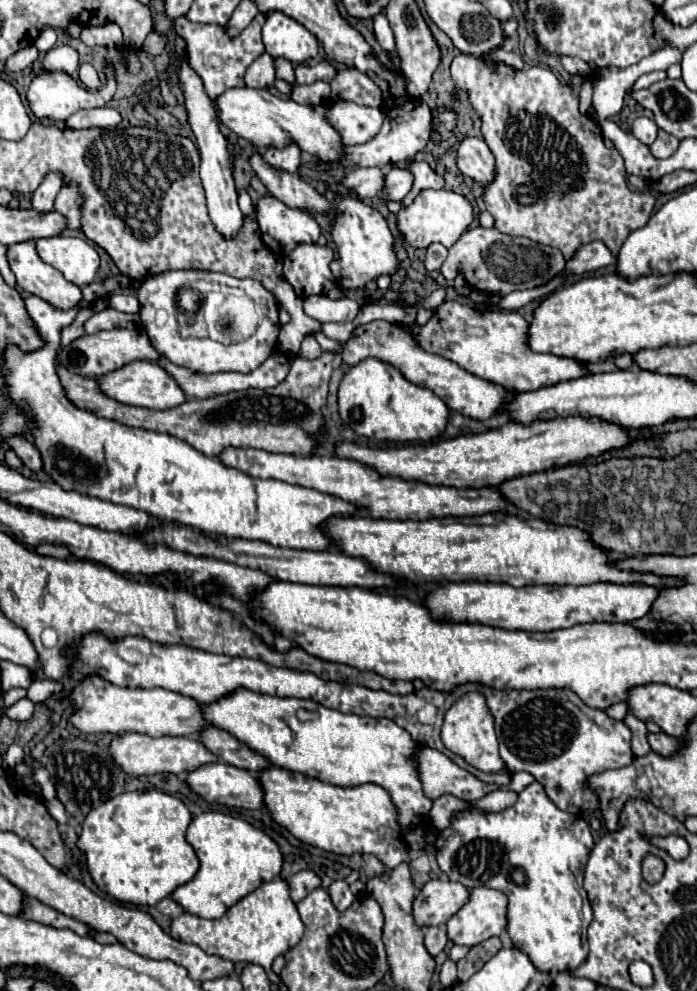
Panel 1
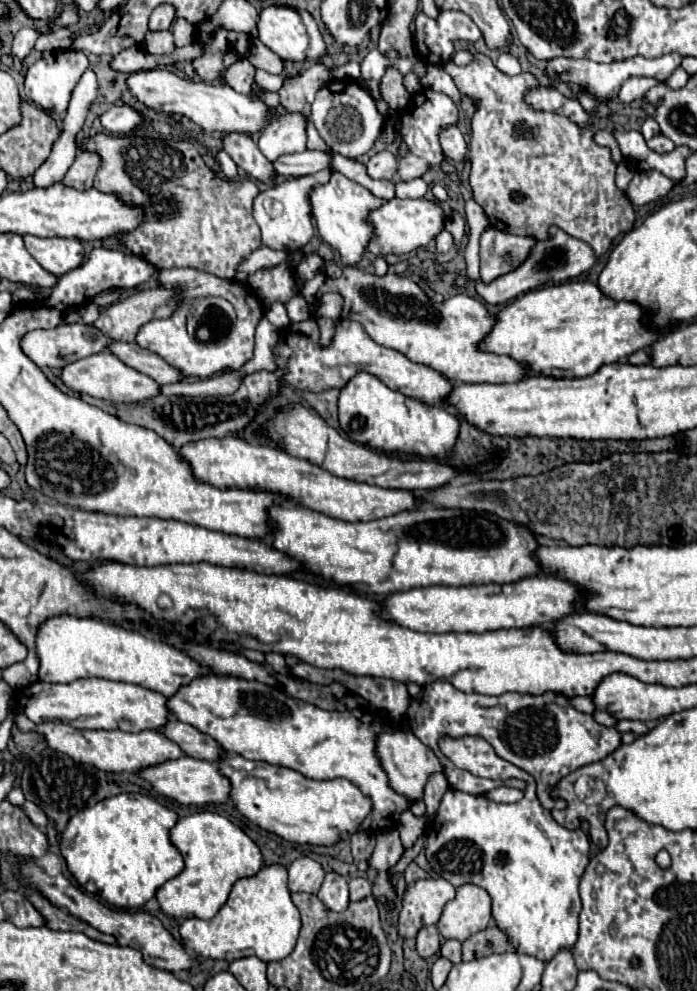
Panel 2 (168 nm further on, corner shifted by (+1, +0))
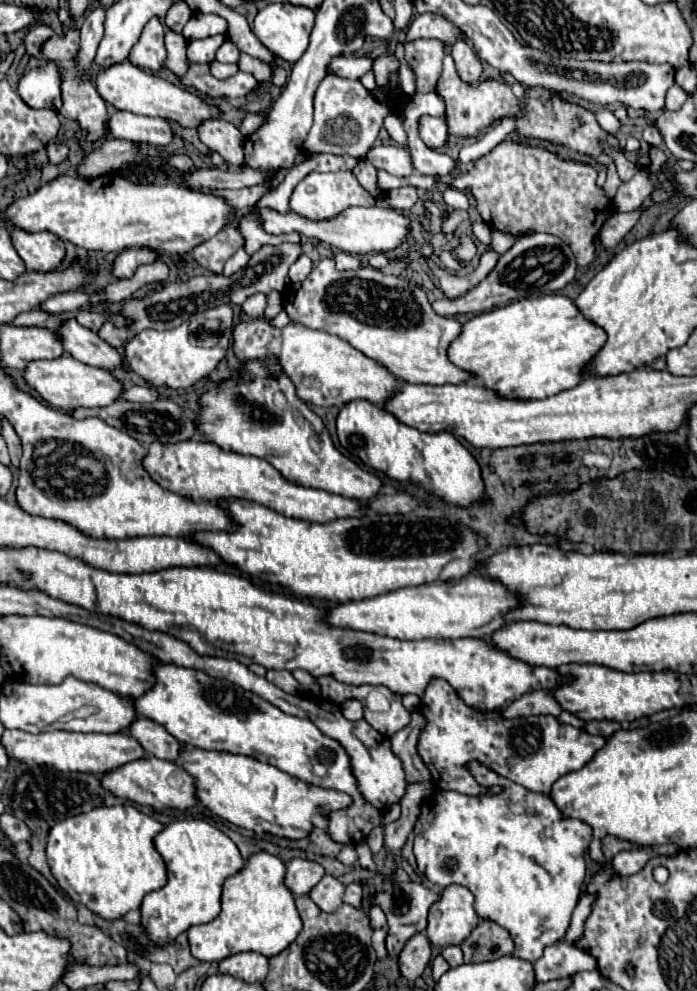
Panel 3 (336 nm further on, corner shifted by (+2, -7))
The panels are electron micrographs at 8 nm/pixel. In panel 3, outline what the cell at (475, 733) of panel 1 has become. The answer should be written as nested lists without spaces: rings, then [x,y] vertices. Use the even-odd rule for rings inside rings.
[[[471,761],[471,775],[479,781],[480,785],[485,787],[492,787],[495,785],[501,785],[503,787],[503,793],[497,795],[497,797],[467,797],[467,795],[461,795],[461,793],[455,793],[455,791],[437,791],[433,795],[429,795],[423,803],[421,803],[421,815],[417,817],[417,823],[415,823],[415,857],[417,857],[417,865],[419,865],[419,871],[431,881],[431,883],[437,883],[441,887],[449,887],[449,885],[463,885],[467,887],[473,895],[475,895],[475,909],[477,909],[477,915],[481,919],[487,919],[487,921],[493,921],[497,925],[501,925],[513,939],[515,943],[515,951],[513,951],[513,957],[519,957],[519,959],[527,959],[527,961],[537,961],[541,955],[543,955],[543,949],[547,945],[553,945],[557,941],[561,941],[571,925],[571,917],[573,917],[573,909],[577,907],[577,901],[581,897],[581,885],[585,881],[585,851],[589,847],[589,841],[591,841],[591,827],[579,819],[571,819],[571,817],[565,817],[557,805],[551,801],[549,795],[541,795],[541,793],[535,793],[535,791],[529,791],[501,775],[497,775],[495,771],[491,771],[489,767],[485,767],[483,763],[479,761]]]

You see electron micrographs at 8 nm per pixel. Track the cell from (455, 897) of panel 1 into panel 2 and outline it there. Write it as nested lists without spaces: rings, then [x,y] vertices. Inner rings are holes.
[[[442,878],[416,880],[402,894],[402,908],[398,914],[398,936],[414,938],[420,928],[436,924],[442,908],[456,896],[456,888]]]

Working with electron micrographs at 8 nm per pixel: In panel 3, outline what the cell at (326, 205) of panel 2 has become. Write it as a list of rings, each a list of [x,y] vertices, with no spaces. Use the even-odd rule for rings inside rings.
[[[337,171],[337,173],[309,173],[291,195],[291,211],[309,219],[309,221],[327,221],[337,217],[341,211],[345,211],[351,205],[363,205],[373,207],[377,205],[375,197],[371,197],[353,177],[351,171]]]

